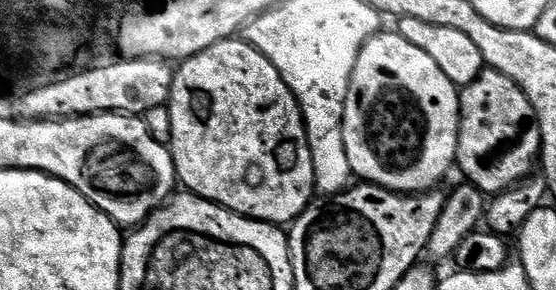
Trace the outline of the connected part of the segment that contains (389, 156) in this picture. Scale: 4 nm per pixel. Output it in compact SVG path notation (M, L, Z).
M379 32L364 43L360 56L356 60L356 68L352 72L352 80L344 104L344 144L348 152L348 164L350 165L351 175L363 183L383 186L384 189L394 190L398 194L424 194L433 191L437 187L434 185L450 169L453 171L458 161L458 133L462 123L460 100L458 99L460 90L452 80L448 80L448 76L444 76L444 72L440 72L440 67L426 53L420 52L420 48L408 44L408 40L404 40L397 32L386 33Z

